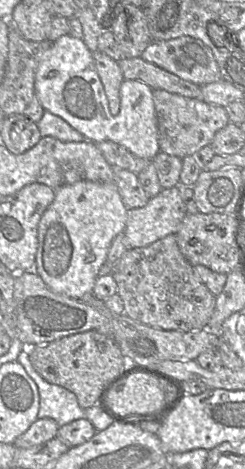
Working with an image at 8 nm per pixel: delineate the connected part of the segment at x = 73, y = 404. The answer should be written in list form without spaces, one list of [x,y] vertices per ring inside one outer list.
[[[28,349],[23,350],[17,360],[30,378],[36,383],[39,392],[38,419],[53,419],[59,426],[85,418],[84,409],[78,404],[74,393],[66,388],[47,382],[33,368]]]

